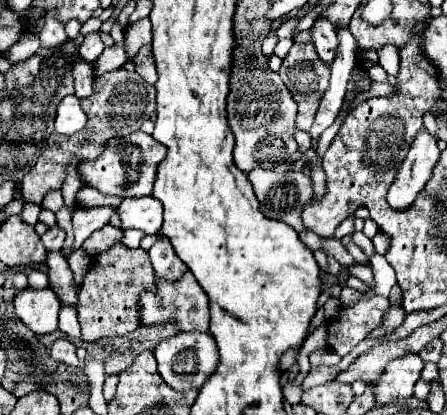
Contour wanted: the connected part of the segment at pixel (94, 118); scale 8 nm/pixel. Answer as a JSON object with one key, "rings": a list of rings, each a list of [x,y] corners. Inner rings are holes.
{"rings":[[[124,68],[112,70],[104,76],[94,78],[94,92],[88,98],[82,98],[82,110],[88,116],[88,124],[82,132],[76,132],[72,136],[60,136],[50,134],[44,152],[40,154],[38,162],[30,168],[30,172],[24,176],[20,190],[24,194],[26,202],[40,204],[44,196],[50,190],[58,190],[66,178],[66,162],[70,156],[78,156],[80,160],[92,160],[100,156],[100,150],[106,146],[110,138],[126,136],[130,132],[140,130],[142,122],[148,120],[156,108],[156,90],[152,84],[144,82],[140,74],[128,72]]]}

